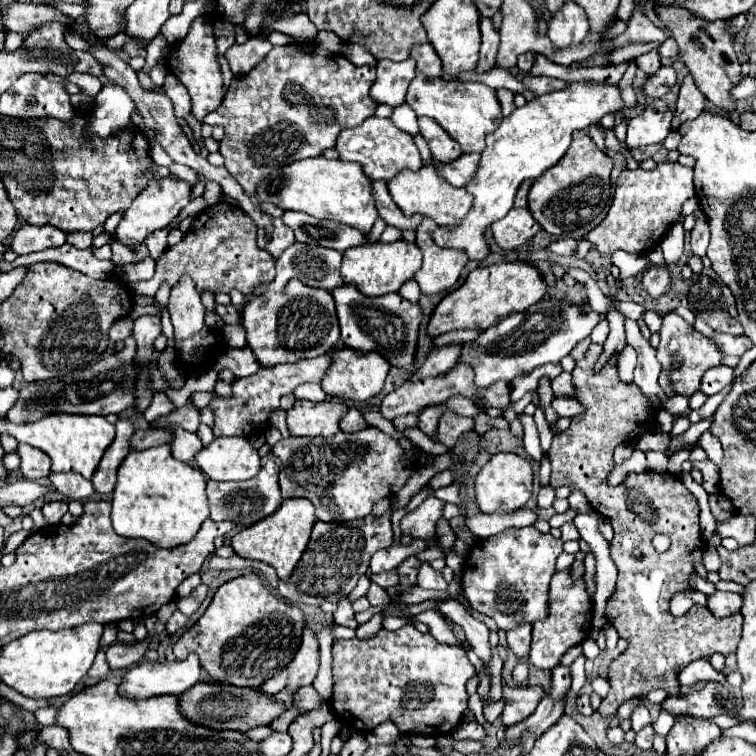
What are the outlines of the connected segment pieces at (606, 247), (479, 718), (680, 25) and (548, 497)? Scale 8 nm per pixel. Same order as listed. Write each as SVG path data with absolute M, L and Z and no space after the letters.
M659 163L651 171L625 169L617 179L615 199L607 217L585 235L601 253L613 253L625 249L629 253L647 253L665 235L669 225L675 223L681 213L681 205L695 195L693 169L679 163Z
M477 693L471 695L471 699L469 699L469 709L471 709L471 713L475 715L475 721L477 721L477 723L481 723L485 729L490 727L490 724L485 720L485 717L483 717L483 701L477 697Z
M655 7L655 13L669 27L673 39L679 45L679 59L687 65L703 95L721 111L731 113L735 109L731 89L743 79L743 71L733 49L733 35L729 35L725 29L727 21L705 21L691 15L687 9Z
M545 485L545 487L541 487L541 491L539 491L539 495L537 495L537 505L539 505L541 509L543 509L543 507L551 507L553 499L555 499L555 489L553 489L551 485Z

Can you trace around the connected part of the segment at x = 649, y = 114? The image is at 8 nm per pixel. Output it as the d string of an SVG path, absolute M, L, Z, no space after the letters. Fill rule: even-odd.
M653 101L643 107L643 111L631 119L627 127L627 145L629 149L647 147L651 143L663 143L671 133L673 111L661 101Z

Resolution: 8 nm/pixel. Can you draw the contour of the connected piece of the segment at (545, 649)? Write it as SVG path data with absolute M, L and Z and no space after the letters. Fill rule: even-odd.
M571 567L557 571L549 587L549 615L543 621L533 623L533 643L529 661L539 669L557 667L565 651L579 645L591 633L591 615L593 615L593 603L591 597L587 595L585 579L583 577L573 579Z

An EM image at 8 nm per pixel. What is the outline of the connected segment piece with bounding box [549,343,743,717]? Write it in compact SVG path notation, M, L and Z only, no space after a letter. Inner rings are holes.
M593 343L589 347L589 351L585 353L585 357L581 361L577 361L577 367L573 371L573 383L577 387L575 399L585 405L585 413L581 417L573 417L569 429L553 437L553 445L549 449L549 459L551 459L551 485L555 489L567 485L571 491L575 491L575 489L583 491L587 495L587 501L593 505L593 509L597 513L601 513L603 517L607 517L615 531L615 537L611 543L611 559L615 561L615 565L619 569L619 579L617 579L615 593L607 601L605 617L619 631L619 637L629 641L629 647L615 661L611 661L609 671L607 671L611 689L609 689L609 695L601 701L599 713L603 717L613 717L615 711L619 709L619 705L625 703L627 699L635 699L635 695L647 695L653 689L665 689L671 695L679 695L677 675L691 661L713 655L713 653L721 653L721 655L735 653L737 643L741 639L743 617L737 613L737 615L719 619L709 609L697 609L695 615L691 615L691 611L689 611L685 617L673 617L669 613L669 599L677 591L687 589L687 581L693 573L695 561L703 559L705 541L699 535L699 505L697 505L697 499L693 497L693 493L683 483L679 483L679 479L675 475L667 475L667 473L659 475L659 473L647 470L637 473L637 475L629 475L627 481L619 487L607 485L607 475L613 469L613 449L619 443L627 443L627 441L635 439L641 431L649 431L649 427L655 425L657 409L651 407L647 397L639 391L639 387L635 383L631 383L631 385L621 383L615 367L605 365L599 375L593 373L593 365L597 363L601 351L603 351L603 347ZM657 533L671 537L671 549L667 553L657 553L655 547L651 545L651 539ZM635 547L639 547L643 551L641 561L635 561L631 555Z

